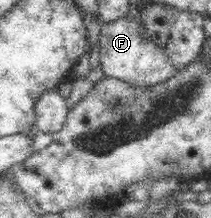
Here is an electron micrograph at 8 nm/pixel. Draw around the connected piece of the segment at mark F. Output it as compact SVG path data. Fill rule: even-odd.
M123 16L114 21L102 23L98 44L99 62L104 76L114 78L129 86L149 88L149 86L163 84L177 72L163 51L142 35L138 23L132 18Z

